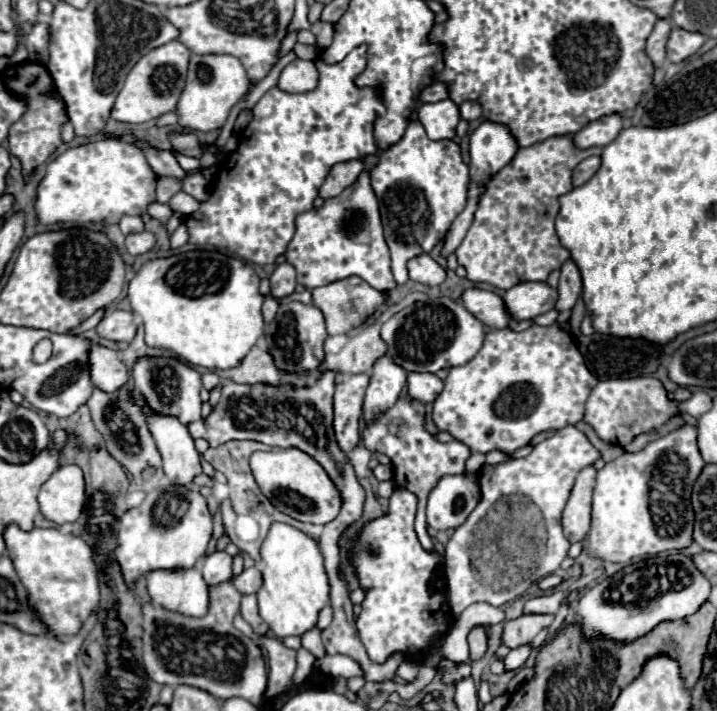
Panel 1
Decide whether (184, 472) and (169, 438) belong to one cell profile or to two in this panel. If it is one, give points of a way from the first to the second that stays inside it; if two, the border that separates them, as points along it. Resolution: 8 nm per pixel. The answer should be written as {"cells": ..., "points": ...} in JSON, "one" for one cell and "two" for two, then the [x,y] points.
{"cells":"one","points":[[176,455]]}

